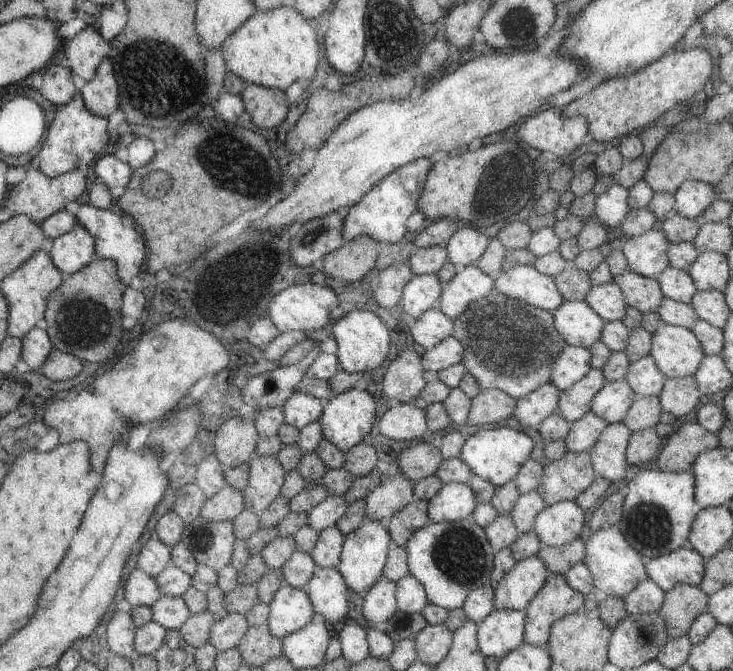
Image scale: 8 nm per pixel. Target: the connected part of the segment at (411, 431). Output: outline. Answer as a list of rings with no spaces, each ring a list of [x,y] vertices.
[[[410,402],[392,403],[392,406],[379,416],[375,428],[380,435],[403,442],[428,436],[424,410]]]

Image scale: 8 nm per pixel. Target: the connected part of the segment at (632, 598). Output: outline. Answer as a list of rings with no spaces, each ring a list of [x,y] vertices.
[[[645,579],[621,599],[626,613],[636,616],[638,614],[657,612],[663,597],[664,592],[653,581]]]

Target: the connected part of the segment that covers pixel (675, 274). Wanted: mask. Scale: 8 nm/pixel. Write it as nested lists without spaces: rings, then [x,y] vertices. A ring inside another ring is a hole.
[[[667,265],[656,276],[661,294],[668,299],[688,303],[698,290],[687,271]]]

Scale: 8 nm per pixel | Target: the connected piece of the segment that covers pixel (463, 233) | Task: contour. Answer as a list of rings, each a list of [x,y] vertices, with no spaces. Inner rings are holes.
[[[469,226],[459,228],[444,244],[446,260],[461,268],[474,265],[477,258],[483,254],[488,240],[483,233]]]

